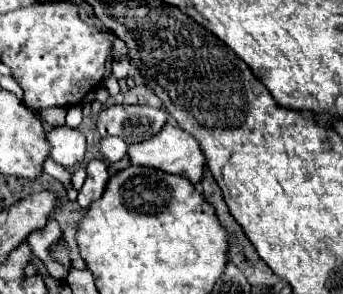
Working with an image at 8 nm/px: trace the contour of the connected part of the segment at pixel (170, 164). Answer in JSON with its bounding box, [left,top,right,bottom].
[127,122,205,184]

